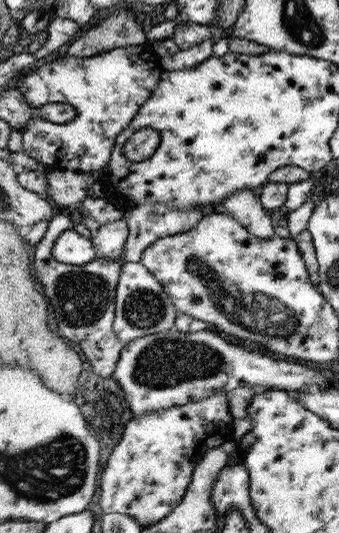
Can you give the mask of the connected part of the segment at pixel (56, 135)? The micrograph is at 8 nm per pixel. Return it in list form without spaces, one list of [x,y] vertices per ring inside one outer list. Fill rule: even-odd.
[[[150,44],[140,46],[117,48],[90,58],[70,56],[67,54],[46,63],[37,71],[25,76],[19,81],[17,88],[26,95],[27,101],[32,106],[43,107],[52,103],[71,104],[78,109],[78,116],[69,123],[58,124],[54,121],[44,121],[40,116],[35,116],[24,133],[24,150],[47,164],[54,171],[100,171],[111,164],[117,140],[141,114],[142,107],[154,96],[158,83],[161,82],[160,57],[154,53]]]

